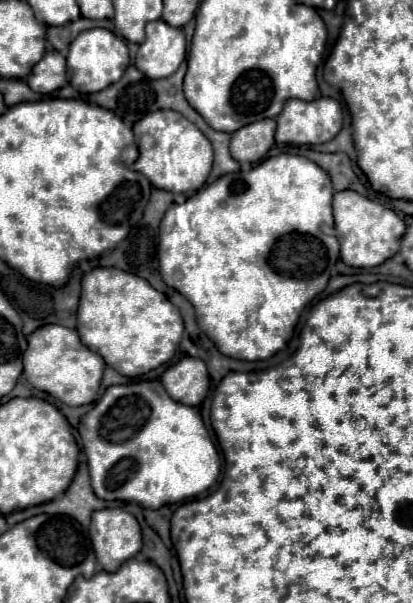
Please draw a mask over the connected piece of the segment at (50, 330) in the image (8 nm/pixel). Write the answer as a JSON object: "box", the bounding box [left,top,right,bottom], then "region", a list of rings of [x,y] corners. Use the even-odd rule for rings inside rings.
{"box":[23,325,105,407],"region":[[[43,325],[29,335],[27,353],[23,353],[23,377],[37,389],[53,395],[55,399],[79,407],[95,401],[105,369],[103,357],[87,349],[75,329],[67,329],[63,325]]]}

